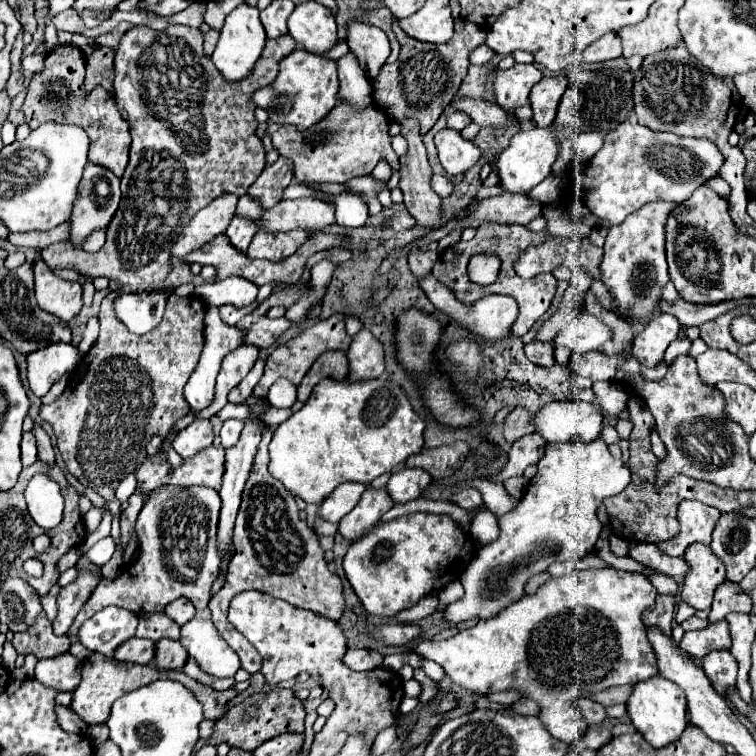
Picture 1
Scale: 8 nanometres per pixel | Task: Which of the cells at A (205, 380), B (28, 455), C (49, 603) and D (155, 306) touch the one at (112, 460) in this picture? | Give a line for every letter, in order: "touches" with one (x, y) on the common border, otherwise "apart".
A: touches (198, 361)
B: apart
C: apart
D: touches (127, 327)

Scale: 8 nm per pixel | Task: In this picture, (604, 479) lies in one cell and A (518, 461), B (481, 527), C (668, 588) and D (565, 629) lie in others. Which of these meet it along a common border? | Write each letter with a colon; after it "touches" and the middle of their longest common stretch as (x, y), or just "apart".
A: touches (543, 453)
B: touches (496, 538)
C: apart
D: touches (503, 608)

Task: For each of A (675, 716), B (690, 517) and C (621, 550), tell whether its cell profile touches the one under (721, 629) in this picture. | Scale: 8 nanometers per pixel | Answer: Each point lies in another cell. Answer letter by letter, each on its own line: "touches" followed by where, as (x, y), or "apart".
A: apart
B: apart
C: apart

